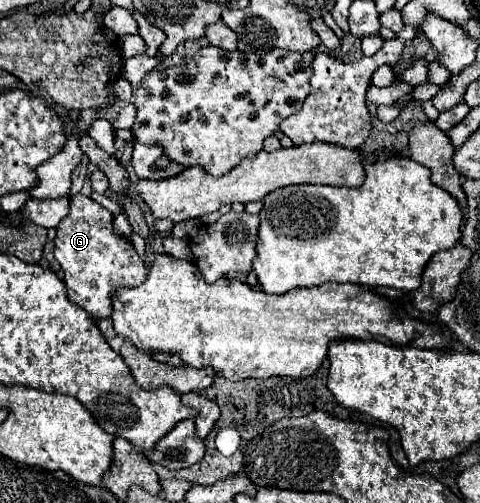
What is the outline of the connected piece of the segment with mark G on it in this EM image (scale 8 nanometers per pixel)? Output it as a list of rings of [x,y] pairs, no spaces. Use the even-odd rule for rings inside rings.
[[[77,194],[71,198],[71,212],[67,218],[61,220],[57,226],[57,238],[55,238],[55,260],[61,264],[65,276],[63,282],[67,286],[67,298],[83,308],[91,318],[111,318],[111,298],[115,296],[115,290],[119,288],[131,288],[139,286],[147,280],[147,266],[137,256],[131,240],[117,236],[113,230],[113,214],[97,204],[95,200]]]

